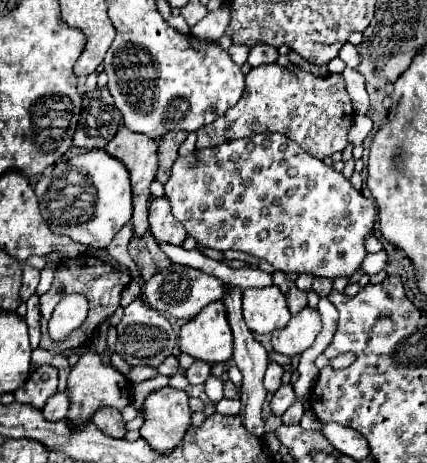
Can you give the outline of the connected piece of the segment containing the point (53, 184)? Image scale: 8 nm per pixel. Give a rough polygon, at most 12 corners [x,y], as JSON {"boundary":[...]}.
{"boundary":[[93,148],[35,184],[55,234],[107,248],[133,214],[129,172]]}

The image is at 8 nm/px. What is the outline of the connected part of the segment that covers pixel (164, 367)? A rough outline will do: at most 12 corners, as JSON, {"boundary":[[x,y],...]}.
{"boundary":[[169,356],[161,366],[159,374],[173,376],[177,372],[185,374],[175,356]]}

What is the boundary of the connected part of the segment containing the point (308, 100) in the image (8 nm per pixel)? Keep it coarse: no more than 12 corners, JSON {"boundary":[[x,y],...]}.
{"boundary":[[251,68],[197,150],[279,132],[323,160],[343,152],[343,74]]}

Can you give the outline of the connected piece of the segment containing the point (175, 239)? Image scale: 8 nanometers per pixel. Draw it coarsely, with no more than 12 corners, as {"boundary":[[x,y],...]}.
{"boundary":[[167,196],[149,206],[149,230],[157,242],[183,244],[187,230]]}

